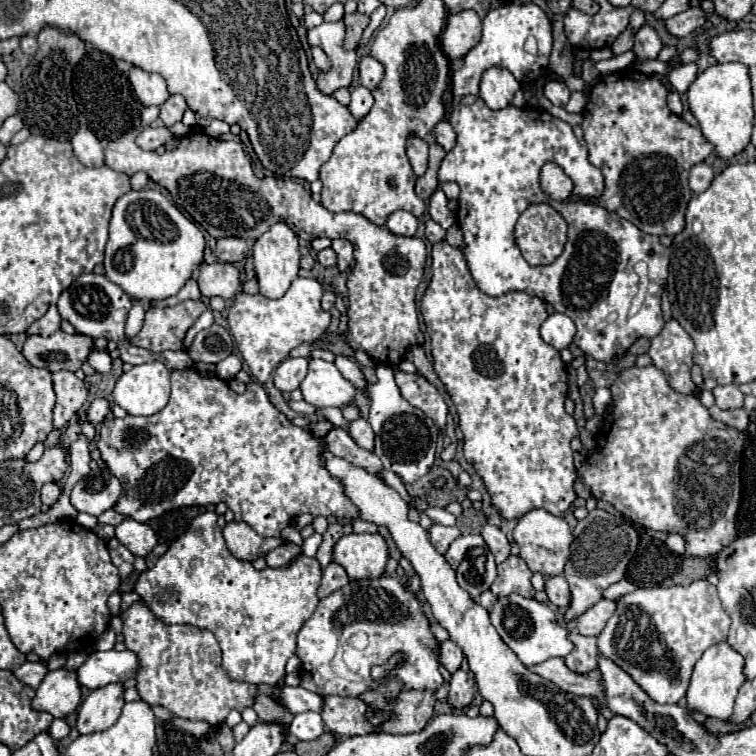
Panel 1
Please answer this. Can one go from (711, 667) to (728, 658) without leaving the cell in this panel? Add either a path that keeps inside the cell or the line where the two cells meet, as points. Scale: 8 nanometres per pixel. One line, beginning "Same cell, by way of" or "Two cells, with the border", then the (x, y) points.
Same cell, by way of (718, 660)

